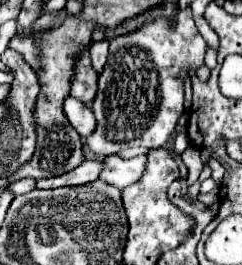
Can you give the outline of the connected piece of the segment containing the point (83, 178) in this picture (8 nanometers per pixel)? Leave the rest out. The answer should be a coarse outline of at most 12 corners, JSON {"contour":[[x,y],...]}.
{"contour":[[86,160],[64,176],[38,180],[38,188],[80,186],[98,180],[100,160]]}

